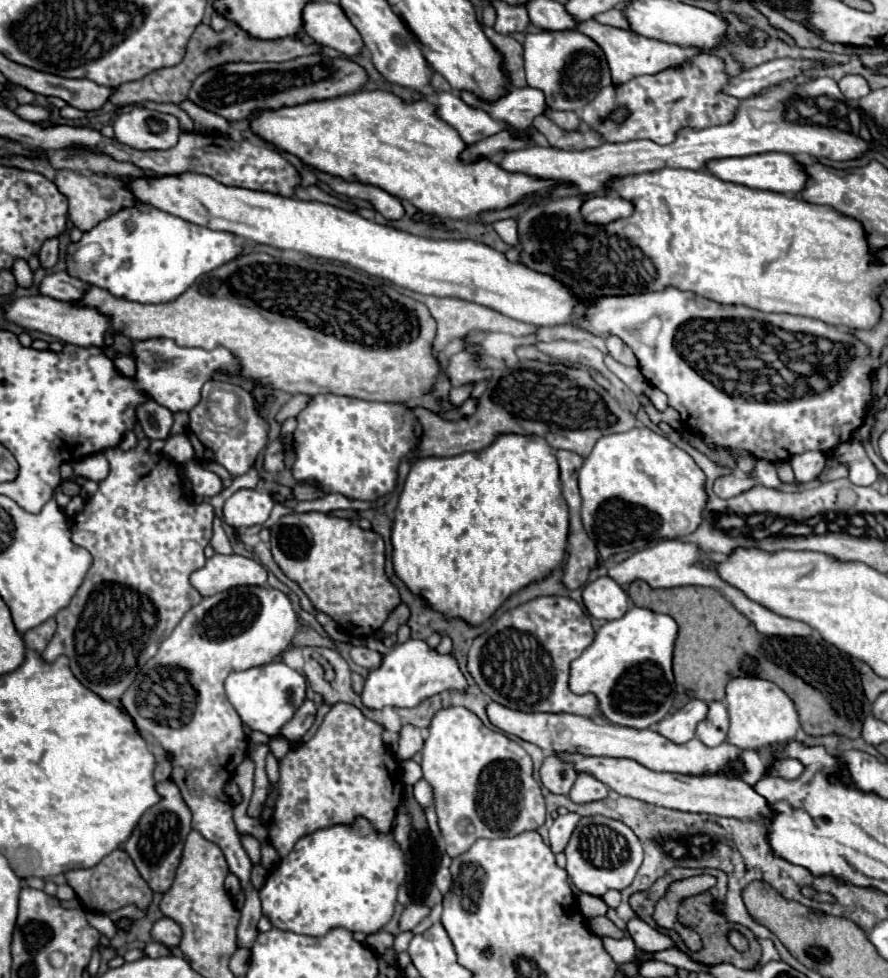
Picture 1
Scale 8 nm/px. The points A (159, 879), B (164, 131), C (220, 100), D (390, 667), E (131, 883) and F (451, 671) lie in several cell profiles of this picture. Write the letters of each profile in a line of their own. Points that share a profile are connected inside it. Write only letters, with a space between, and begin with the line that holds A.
A
B
C
D F
E

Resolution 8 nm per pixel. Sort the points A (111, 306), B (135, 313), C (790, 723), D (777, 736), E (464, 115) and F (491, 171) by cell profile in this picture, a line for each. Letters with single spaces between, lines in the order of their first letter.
A B
C D
E
F

